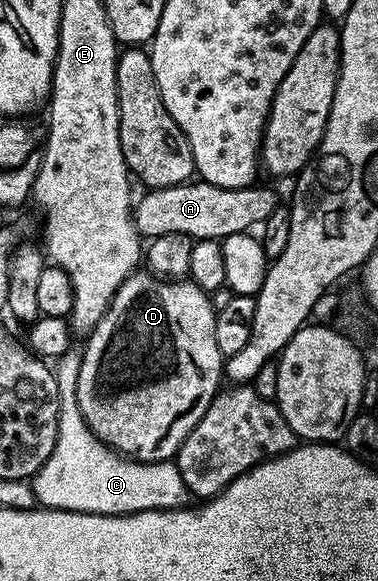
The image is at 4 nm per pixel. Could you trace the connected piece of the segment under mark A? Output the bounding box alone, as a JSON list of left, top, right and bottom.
[132,181,280,241]

